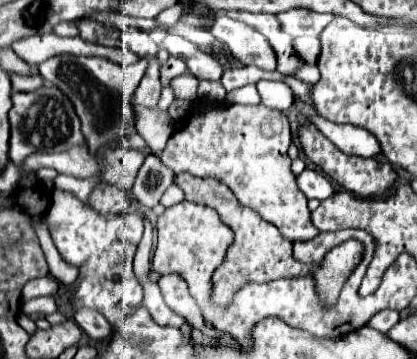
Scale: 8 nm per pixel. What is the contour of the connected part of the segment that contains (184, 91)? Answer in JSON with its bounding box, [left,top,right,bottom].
[171,72,199,100]

